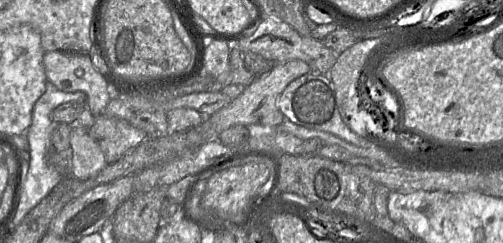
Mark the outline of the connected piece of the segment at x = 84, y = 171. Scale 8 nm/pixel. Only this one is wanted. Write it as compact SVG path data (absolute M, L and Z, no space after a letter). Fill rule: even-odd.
M72 125L70 148L73 153L71 176L74 178L90 179L107 165L105 154L89 134L88 127Z

